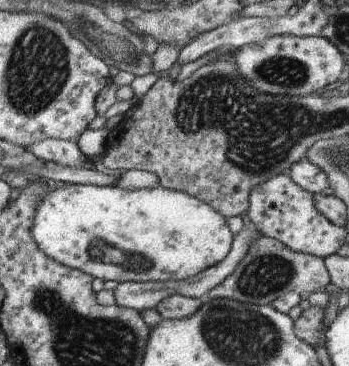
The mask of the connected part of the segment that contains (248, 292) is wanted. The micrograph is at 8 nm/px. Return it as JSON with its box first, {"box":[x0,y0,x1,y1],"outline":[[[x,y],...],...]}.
{"box":[203,236,330,306],"outline":[[[259,236],[255,245],[253,242],[248,245],[248,252],[241,258],[237,267],[219,285],[208,291],[203,300],[230,299],[266,306],[281,294],[297,292],[310,295],[327,290],[330,284],[330,275],[323,258],[294,252],[275,238]]]}

